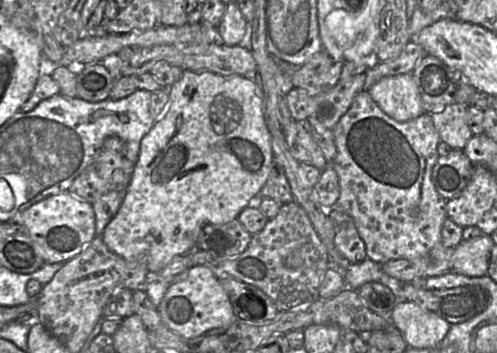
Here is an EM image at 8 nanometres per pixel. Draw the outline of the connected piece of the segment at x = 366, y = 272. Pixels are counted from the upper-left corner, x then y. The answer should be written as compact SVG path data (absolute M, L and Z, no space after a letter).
M368 258L360 263L348 264L343 272L345 286L357 291L367 282L377 282L389 288L395 296L395 304L406 302L402 292L403 282L387 275L382 264Z

